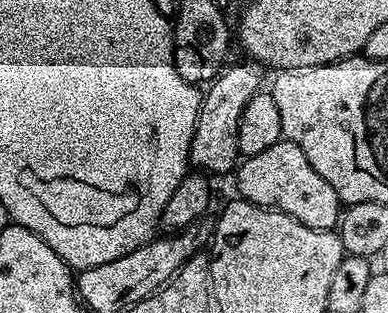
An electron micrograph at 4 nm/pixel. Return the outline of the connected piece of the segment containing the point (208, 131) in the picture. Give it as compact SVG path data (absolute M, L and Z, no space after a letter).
M230 63L217 79L204 89L199 118L195 122L195 134L191 138L191 150L189 151L190 165L202 173L232 173L239 163L237 139L239 138L241 116L253 95L262 91L263 88L263 84L261 84L262 69L256 63L244 63Z

